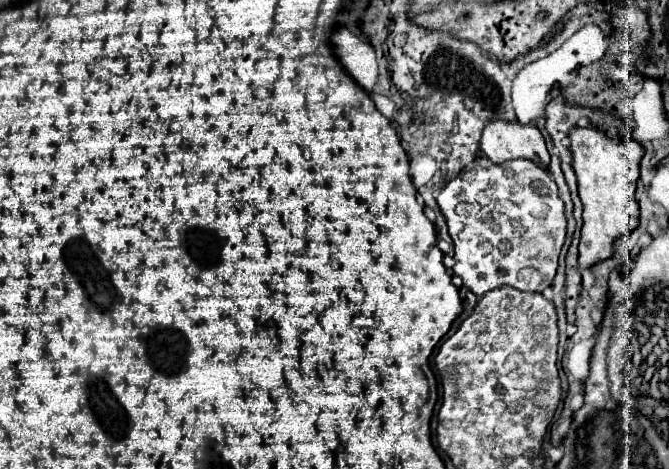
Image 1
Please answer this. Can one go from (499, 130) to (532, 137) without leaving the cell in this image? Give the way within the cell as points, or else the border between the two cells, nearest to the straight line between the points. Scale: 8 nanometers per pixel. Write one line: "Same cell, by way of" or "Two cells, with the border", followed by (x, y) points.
Same cell, by way of (526, 132)

